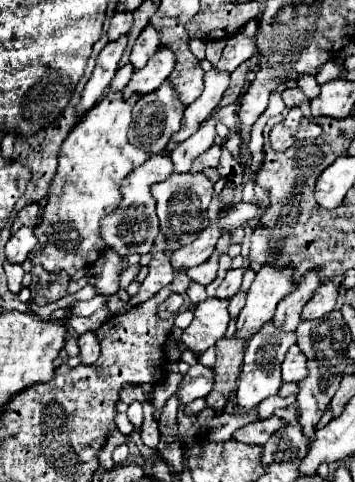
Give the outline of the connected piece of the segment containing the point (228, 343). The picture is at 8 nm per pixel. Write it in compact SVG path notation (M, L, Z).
M235 337L219 339L215 345L217 361L211 365L215 373L215 382L212 391L205 398L207 406L216 413L223 411L231 393L237 387L237 377L243 365L243 351L245 343L237 343Z

